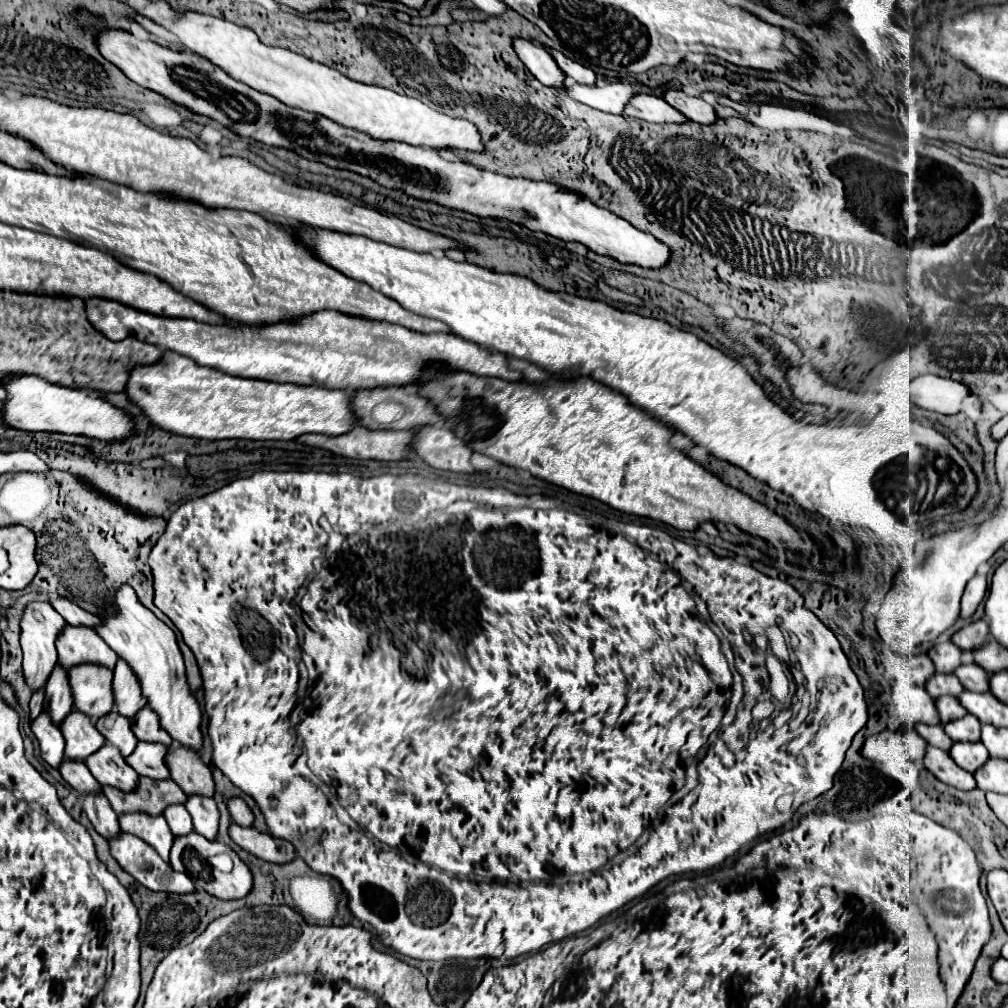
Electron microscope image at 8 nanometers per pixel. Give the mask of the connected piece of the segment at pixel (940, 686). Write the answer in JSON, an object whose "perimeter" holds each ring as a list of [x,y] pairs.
{"perimeter":[[[934,673],[934,677],[926,683],[926,691],[930,693],[930,697],[942,697],[942,695],[954,695],[958,697],[964,687],[960,685],[956,675],[942,675],[942,673]]]}

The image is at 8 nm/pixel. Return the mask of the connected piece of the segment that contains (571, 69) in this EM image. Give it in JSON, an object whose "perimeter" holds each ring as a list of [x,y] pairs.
{"perimeter":[[[548,49],[552,53],[552,57],[556,59],[558,67],[576,83],[582,83],[582,85],[596,85],[596,73],[572,59],[568,59],[564,53],[560,51],[554,51],[554,49]]]}

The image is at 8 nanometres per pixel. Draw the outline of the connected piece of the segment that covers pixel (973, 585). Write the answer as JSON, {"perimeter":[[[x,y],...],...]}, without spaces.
{"perimeter":[[[978,573],[972,577],[972,581],[968,581],[966,591],[962,595],[962,609],[960,609],[962,619],[968,619],[976,611],[976,607],[984,599],[984,593],[986,593],[986,575]]]}

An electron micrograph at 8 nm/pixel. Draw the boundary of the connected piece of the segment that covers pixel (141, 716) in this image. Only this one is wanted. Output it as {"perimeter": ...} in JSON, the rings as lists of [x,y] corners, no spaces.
{"perimeter":[[[146,705],[136,713],[132,719],[132,731],[138,737],[138,741],[148,741],[148,743],[162,743],[162,745],[172,745],[172,737],[160,727],[160,721],[156,713]]]}

